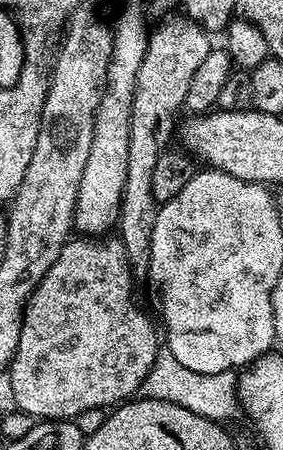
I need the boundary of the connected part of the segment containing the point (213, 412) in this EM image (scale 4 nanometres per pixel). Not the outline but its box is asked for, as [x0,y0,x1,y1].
[139,347,240,422]

